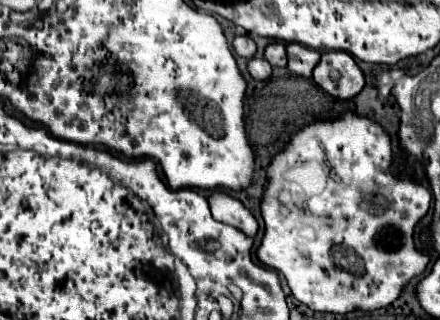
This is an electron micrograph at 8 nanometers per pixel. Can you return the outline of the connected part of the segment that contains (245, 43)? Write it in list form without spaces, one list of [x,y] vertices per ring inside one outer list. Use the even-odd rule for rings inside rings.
[[[236,36],[236,38],[232,40],[232,50],[234,50],[238,56],[250,60],[250,58],[254,56],[254,52],[256,52],[256,44],[254,44],[254,40],[248,38],[248,36]]]

